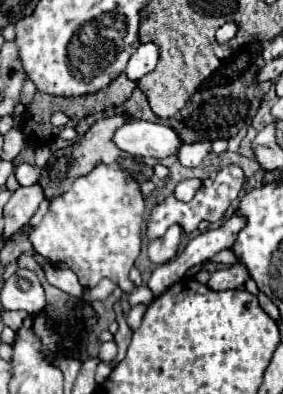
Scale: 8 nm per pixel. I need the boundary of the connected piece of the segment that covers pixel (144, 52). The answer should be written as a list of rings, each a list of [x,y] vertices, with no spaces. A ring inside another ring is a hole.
[[[153,42],[141,44],[137,48],[137,52],[131,56],[131,60],[125,68],[125,76],[133,82],[139,82],[145,74],[149,74],[155,68],[157,58],[159,58],[159,48]]]

